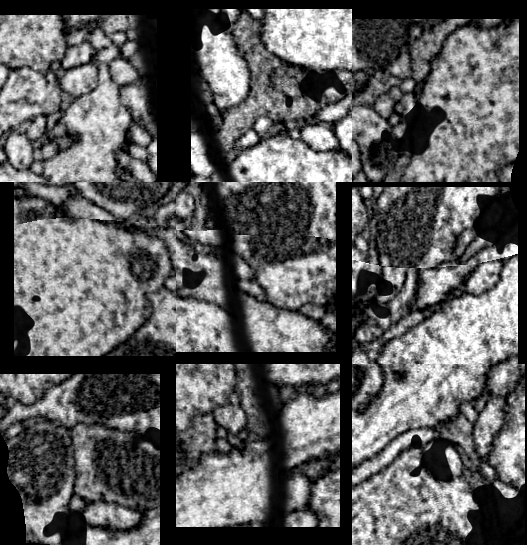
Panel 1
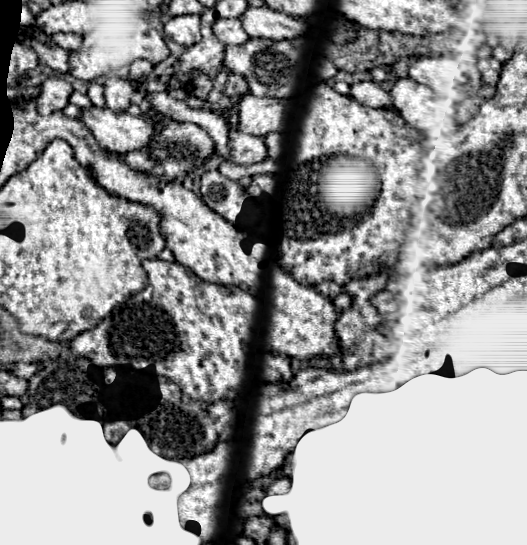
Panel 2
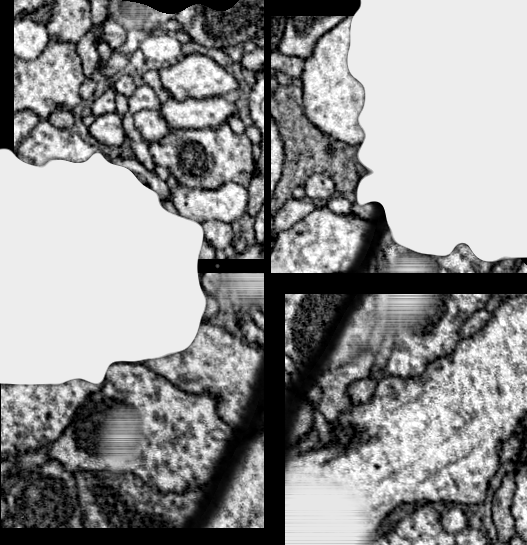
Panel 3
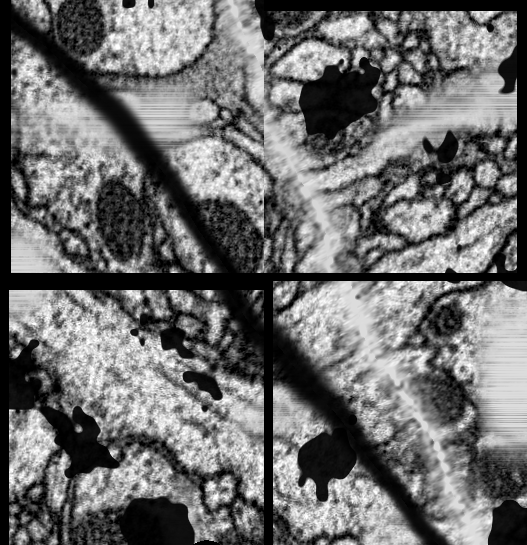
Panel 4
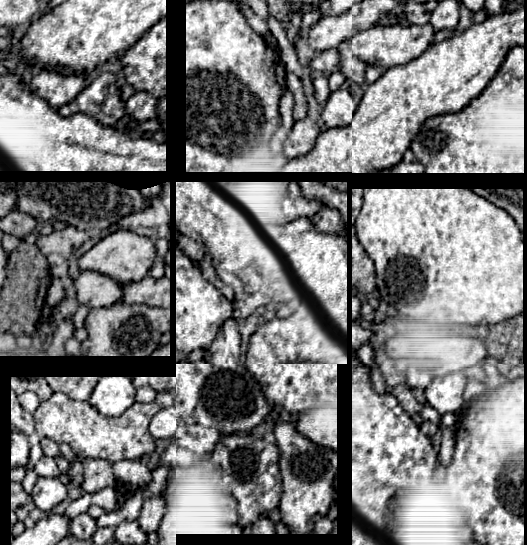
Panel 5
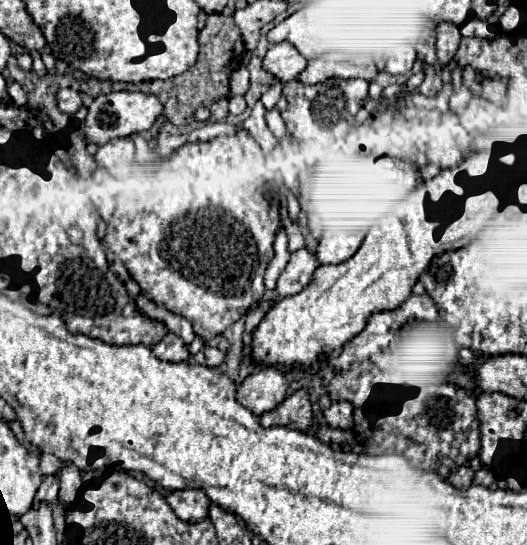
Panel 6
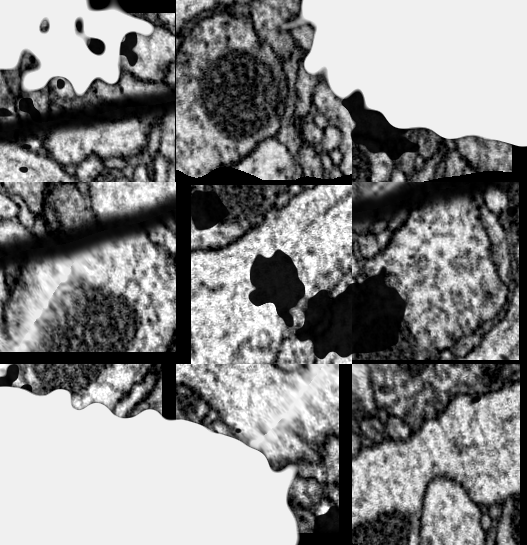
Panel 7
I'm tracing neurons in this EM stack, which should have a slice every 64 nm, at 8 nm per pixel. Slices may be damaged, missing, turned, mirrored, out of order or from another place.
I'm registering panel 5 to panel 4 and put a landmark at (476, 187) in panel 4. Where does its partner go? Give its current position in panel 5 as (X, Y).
(465, 6)

